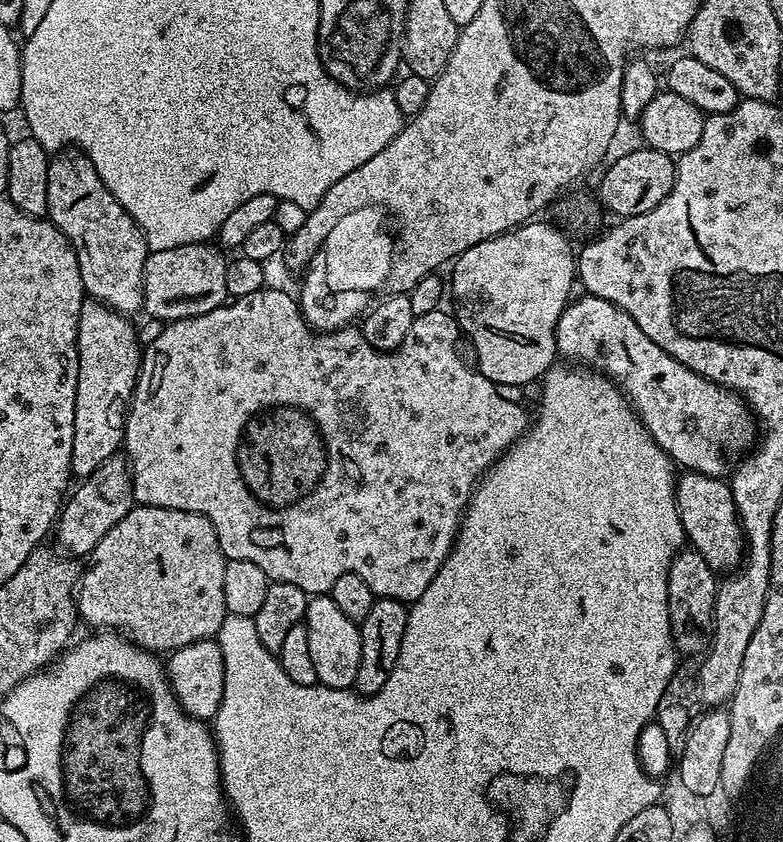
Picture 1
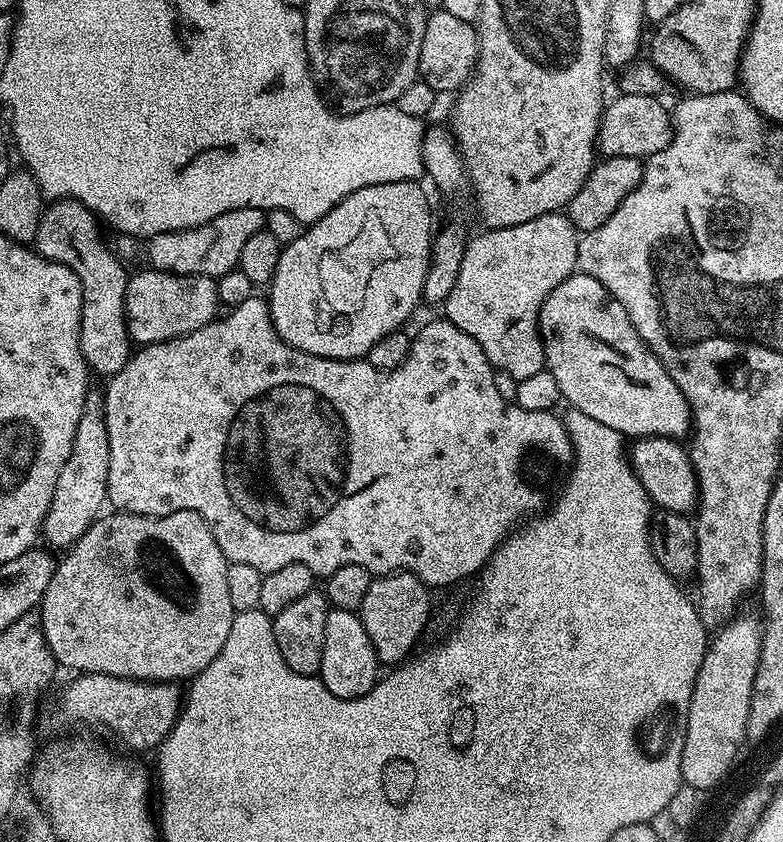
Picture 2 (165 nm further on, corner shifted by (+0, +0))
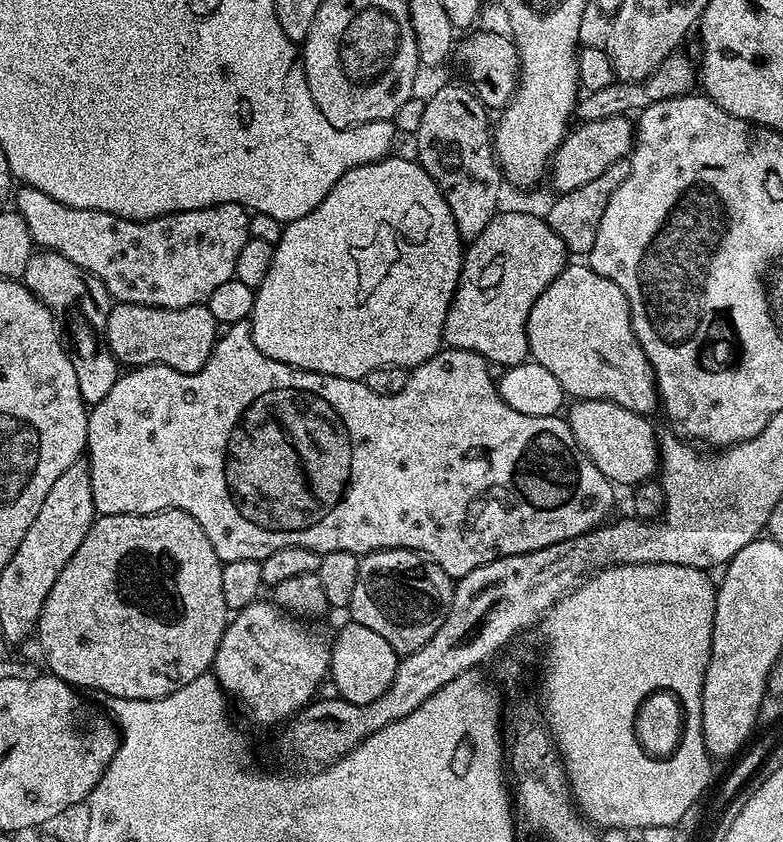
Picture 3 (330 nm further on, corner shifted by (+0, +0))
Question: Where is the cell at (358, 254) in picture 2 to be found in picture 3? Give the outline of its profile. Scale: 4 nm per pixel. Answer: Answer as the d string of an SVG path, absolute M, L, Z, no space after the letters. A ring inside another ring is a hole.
M389 154L378 162L363 164L342 174L342 178L338 178L336 185L330 190L330 194L326 194L326 198L322 198L322 202L318 202L318 206L314 206L310 214L284 225L280 241L274 245L274 262L270 262L270 270L266 273L262 286L255 289L250 317L254 346L258 346L258 350L262 350L266 358L286 362L307 372L363 380L366 374L370 374L370 370L417 368L419 364L426 362L433 354L440 351L444 339L446 314L448 307L452 305L460 281L460 266L464 263L465 249L462 247L458 226L454 222L454 214L450 214L450 206L446 198L442 198L434 178L430 178L430 174L426 174L424 167L415 159L403 160L396 155Z

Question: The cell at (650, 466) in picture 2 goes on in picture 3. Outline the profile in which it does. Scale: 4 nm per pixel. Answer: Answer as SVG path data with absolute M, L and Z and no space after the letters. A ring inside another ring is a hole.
M576 400L573 408L566 413L566 419L578 446L602 470L602 474L613 485L628 484L635 486L643 480L653 479L657 475L660 466L660 446L658 443L658 432L652 429L651 419L648 416L639 416L634 410L626 410L614 402L605 400Z

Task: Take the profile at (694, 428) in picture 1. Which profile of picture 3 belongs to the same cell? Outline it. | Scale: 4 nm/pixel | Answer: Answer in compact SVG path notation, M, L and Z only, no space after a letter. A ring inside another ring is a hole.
M576 263L562 269L530 310L526 334L531 359L550 370L569 397L614 402L648 416L658 408L656 375L632 329L626 294L587 263Z

